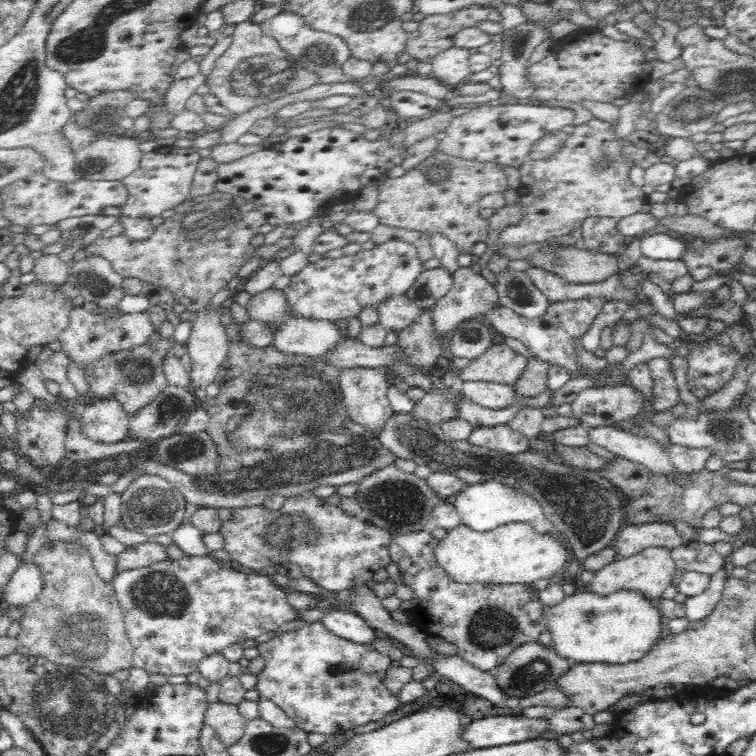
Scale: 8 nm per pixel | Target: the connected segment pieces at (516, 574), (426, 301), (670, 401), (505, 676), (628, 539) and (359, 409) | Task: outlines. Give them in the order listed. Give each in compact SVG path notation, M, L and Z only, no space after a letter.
M512 522L489 532L472 531L472 528L463 523L457 528L448 531L446 538L439 540L434 552L437 564L447 573L450 579L460 584L524 584L528 585L540 578L557 578L557 572L568 560L569 548L562 538L552 535L540 535L530 528L527 523Z
M446 268L424 269L405 295L422 309L436 304L452 286L453 278Z
M656 357L649 360L647 366L654 381L653 410L662 412L676 406L677 385L670 363L664 357Z
M538 641L523 644L512 651L502 664L499 664L493 671L498 688L512 701L516 702L524 696L538 694L554 687L554 682L573 665L566 658L561 658L550 647L540 645Z
M670 523L626 525L615 538L617 557L626 559L651 547L663 547L668 551L685 544L677 529Z
M356 367L339 369L339 388L342 392L342 404L346 407L348 418L356 424L364 426L365 430L383 430L384 424L393 416L388 397L388 387L391 378L383 369Z

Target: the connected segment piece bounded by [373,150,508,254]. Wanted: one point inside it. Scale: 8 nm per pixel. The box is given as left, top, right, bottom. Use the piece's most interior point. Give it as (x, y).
(414, 201)

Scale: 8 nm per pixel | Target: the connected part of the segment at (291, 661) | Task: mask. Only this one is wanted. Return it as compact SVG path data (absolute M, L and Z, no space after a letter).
M312 621L312 624L304 624L298 630L294 628L291 632L278 634L278 638L260 643L257 647L265 660L264 668L256 675L258 696L271 700L288 718L296 721L298 728L307 733L339 735L356 726L378 722L398 708L398 695L388 691L383 681L392 660L376 651L372 643L356 644L336 636L323 622Z

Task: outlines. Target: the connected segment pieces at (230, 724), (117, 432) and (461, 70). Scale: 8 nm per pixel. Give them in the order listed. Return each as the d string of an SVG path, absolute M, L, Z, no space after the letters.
M220 701L209 703L204 716L205 723L214 729L216 736L226 748L238 742L244 734L247 720L238 712L237 705Z
M116 399L94 400L92 404L86 405L80 409L79 423L82 434L92 442L101 442L102 444L114 444L130 438L130 416L121 407Z
M448 48L438 54L432 61L432 78L442 85L459 86L471 75L469 66L470 52L464 48Z

